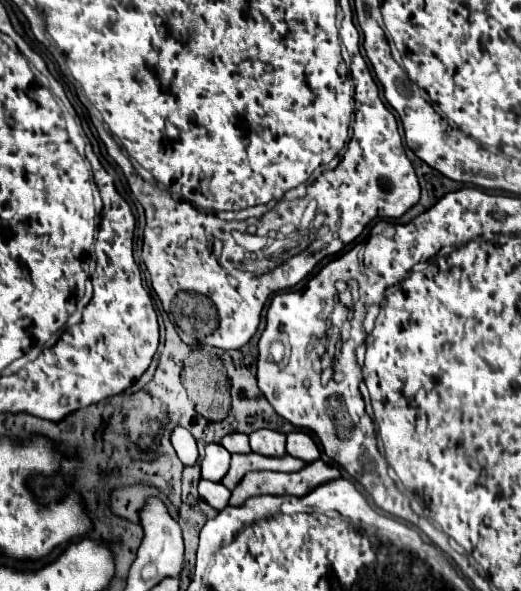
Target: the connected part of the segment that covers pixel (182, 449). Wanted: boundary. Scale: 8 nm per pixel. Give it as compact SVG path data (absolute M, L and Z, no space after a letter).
M177 427L171 435L171 443L179 455L179 459L185 463L185 465L195 465L197 457L199 457L199 451L197 451L197 441L195 437L183 429L183 427Z

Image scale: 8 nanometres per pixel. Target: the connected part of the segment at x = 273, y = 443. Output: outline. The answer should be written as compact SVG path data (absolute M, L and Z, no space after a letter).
M273 429L253 431L249 435L249 441L251 441L251 449L255 453L261 453L261 455L283 457L287 453L285 451L285 435L279 431L273 431Z

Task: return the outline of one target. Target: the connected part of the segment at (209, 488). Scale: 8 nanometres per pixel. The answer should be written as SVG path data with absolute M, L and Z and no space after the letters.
M201 481L199 483L199 495L217 511L221 511L223 507L227 507L231 491L223 485L223 483L213 483L213 481Z

